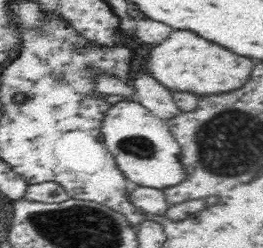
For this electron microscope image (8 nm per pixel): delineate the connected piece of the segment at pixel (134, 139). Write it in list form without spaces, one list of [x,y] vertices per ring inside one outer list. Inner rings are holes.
[[[134,98],[112,104],[102,121],[101,132],[107,149],[112,153],[123,175],[138,186],[159,190],[182,183],[186,170],[182,166],[182,148],[176,142],[164,119],[156,117]]]

